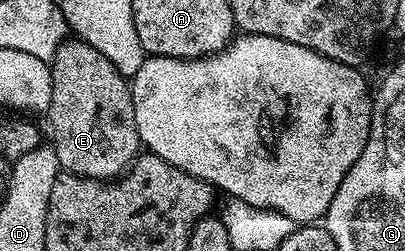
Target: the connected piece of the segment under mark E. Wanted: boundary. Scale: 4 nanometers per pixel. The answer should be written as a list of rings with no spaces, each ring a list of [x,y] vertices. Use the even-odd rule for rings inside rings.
[[[66,39],[58,47],[56,53],[51,58],[51,68],[53,70],[53,90],[51,91],[51,103],[49,104],[49,112],[47,114],[47,120],[49,120],[49,129],[53,132],[53,138],[51,138],[51,144],[55,155],[59,159],[62,170],[67,173],[73,173],[77,177],[90,177],[96,181],[108,181],[110,179],[116,179],[137,160],[139,154],[142,152],[143,146],[141,143],[141,133],[135,127],[135,111],[133,110],[133,91],[130,82],[127,78],[119,72],[109,62],[103,54],[95,49],[93,46],[89,46],[83,40],[80,39]]]

